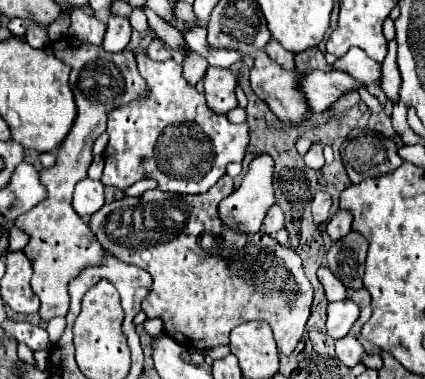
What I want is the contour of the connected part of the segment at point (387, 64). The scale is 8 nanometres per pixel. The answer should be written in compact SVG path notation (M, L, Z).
M396 40L388 42L388 54L382 62L382 78L380 78L380 88L384 88L386 98L396 104L398 92L400 92L400 70L396 64Z

